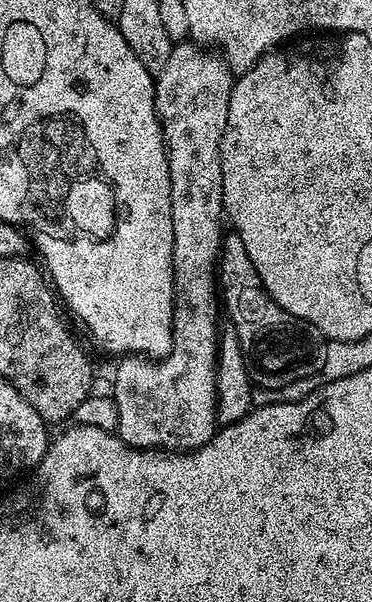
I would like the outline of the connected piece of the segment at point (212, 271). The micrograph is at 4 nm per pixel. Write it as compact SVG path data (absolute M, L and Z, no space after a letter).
M181 42L174 47L173 53L167 58L167 66L156 73L153 89L155 90L155 106L157 121L161 123L161 139L165 141L165 151L169 154L169 177L171 178L171 218L173 219L173 345L165 356L150 358L140 354L129 354L117 368L113 376L111 395L119 410L117 435L124 444L132 444L134 448L155 448L158 450L192 450L203 446L219 427L217 419L217 354L219 351L219 331L217 332L217 312L219 316L219 257L221 255L221 220L223 224L223 205L221 202L221 135L227 126L227 106L231 102L231 90L235 77L229 71L228 64L218 55L205 51L192 42Z

